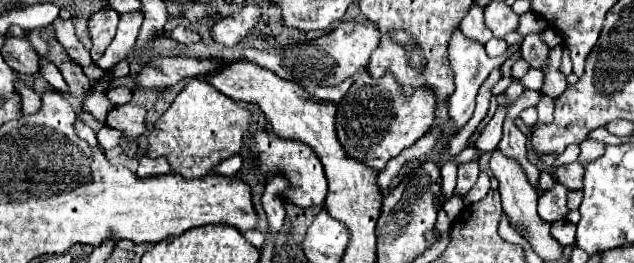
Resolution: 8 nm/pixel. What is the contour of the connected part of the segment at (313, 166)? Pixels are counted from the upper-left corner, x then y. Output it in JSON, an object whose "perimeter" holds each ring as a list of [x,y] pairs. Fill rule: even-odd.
{"perimeter":[[[260,131],[252,137],[252,151],[256,153],[256,157],[260,159],[260,171],[264,175],[264,179],[268,181],[270,175],[274,175],[276,171],[282,171],[288,179],[290,179],[290,189],[284,193],[286,201],[292,201],[298,207],[312,207],[312,205],[322,205],[326,201],[326,193],[328,193],[328,185],[326,185],[326,177],[324,177],[324,169],[320,159],[316,157],[316,153],[310,147],[304,147],[304,143],[292,143],[286,139],[280,139],[274,133],[266,133]]]}

